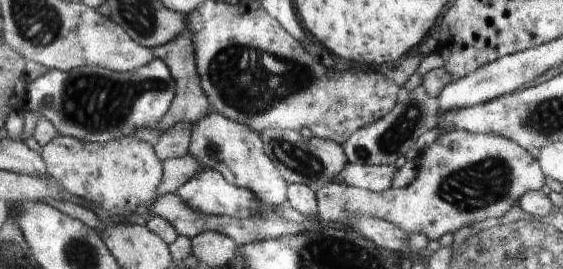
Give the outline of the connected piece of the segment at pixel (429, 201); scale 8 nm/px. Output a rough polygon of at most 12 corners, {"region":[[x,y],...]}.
{"region":[[494,134],[436,138],[403,188],[332,181],[323,224],[368,216],[430,240],[501,218],[544,175]]}

